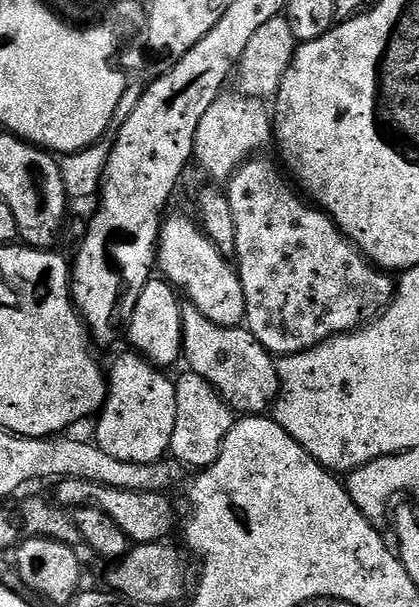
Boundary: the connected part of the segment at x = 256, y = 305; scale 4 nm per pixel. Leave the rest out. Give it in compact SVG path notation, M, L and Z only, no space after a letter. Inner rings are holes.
M260 157L250 158L238 167L232 176L227 180L227 194L231 201L231 213L235 213L235 270L243 285L243 297L245 298L245 323L247 330L260 341L274 357L282 355L294 355L303 353L307 349L317 347L323 341L327 341L336 335L346 335L348 331L355 331L366 323L373 322L382 311L388 307L393 300L395 290L395 279L390 272L382 271L373 266L366 259L365 254L357 248L343 232L335 225L335 221L330 215L326 215L320 207L312 202L306 201L295 190L294 184L283 174L282 168L272 163L269 159L259 159Z

